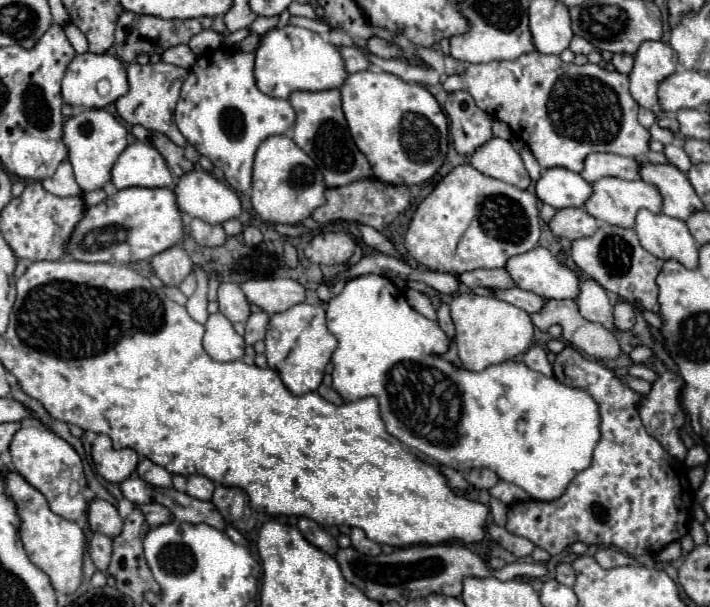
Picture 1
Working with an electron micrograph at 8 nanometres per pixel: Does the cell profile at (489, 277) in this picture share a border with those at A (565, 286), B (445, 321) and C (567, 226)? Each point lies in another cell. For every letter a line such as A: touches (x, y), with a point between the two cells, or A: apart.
A: touches (511, 277)
B: apart
C: apart

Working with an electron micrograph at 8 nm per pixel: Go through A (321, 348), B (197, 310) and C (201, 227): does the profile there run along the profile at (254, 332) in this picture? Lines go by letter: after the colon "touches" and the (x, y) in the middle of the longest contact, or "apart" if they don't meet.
A: touches (267, 327)
B: apart
C: apart

